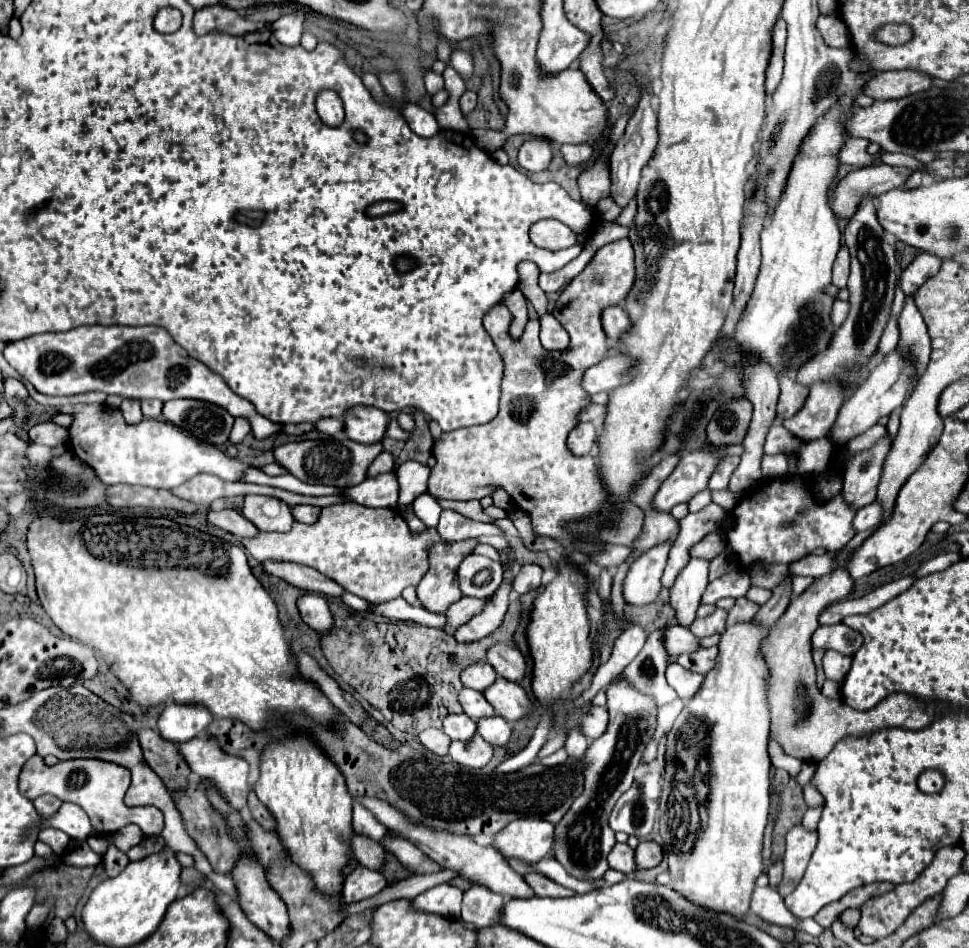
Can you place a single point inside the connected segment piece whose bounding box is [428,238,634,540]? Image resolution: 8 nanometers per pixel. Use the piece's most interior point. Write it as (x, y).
(523, 449)

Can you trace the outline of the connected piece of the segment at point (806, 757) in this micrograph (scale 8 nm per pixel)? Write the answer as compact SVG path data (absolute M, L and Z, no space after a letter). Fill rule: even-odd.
M840 566L836 568L832 574L814 578L812 586L806 588L800 596L792 598L790 606L786 608L784 616L770 628L768 632L768 640L764 640L764 644L760 646L764 662L768 662L770 666L770 676L768 676L768 708L770 708L770 738L776 740L780 744L780 748L784 750L784 754L794 756L802 762L820 762L824 760L824 756L828 756L828 752L832 752L832 748L844 740L844 738L860 738L860 736L870 736L876 730L884 730L884 728L904 728L904 730L920 730L924 726L928 726L934 720L934 714L942 712L944 708L940 708L940 704L936 706L926 706L924 702L918 702L916 698L908 696L908 694L892 694L886 700L882 700L876 708L868 710L868 712L858 712L854 708L848 708L848 704L844 704L842 700L830 700L826 698L818 686L816 686L816 668L812 662L812 648L810 648L810 638L814 634L814 630L818 628L818 616L820 612L830 604L830 602L838 602L842 600L848 592L852 590L852 578L848 576L848 572ZM800 686L806 688L804 694L800 694Z

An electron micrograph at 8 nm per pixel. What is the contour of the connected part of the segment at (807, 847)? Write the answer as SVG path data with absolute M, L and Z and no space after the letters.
M802 826L790 828L786 834L786 854L784 854L784 880L778 886L780 896L788 896L800 884L804 868L810 862L810 856L816 848L816 832L808 832Z

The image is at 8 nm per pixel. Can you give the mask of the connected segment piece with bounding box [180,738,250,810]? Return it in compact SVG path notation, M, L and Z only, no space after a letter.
M194 738L182 744L180 750L192 772L196 772L202 780L212 780L216 788L222 792L222 796L230 802L230 806L234 806L236 810L242 810L246 806L246 796L250 792L250 786L248 786L248 762L244 758L224 754L214 740L206 740L206 738Z

